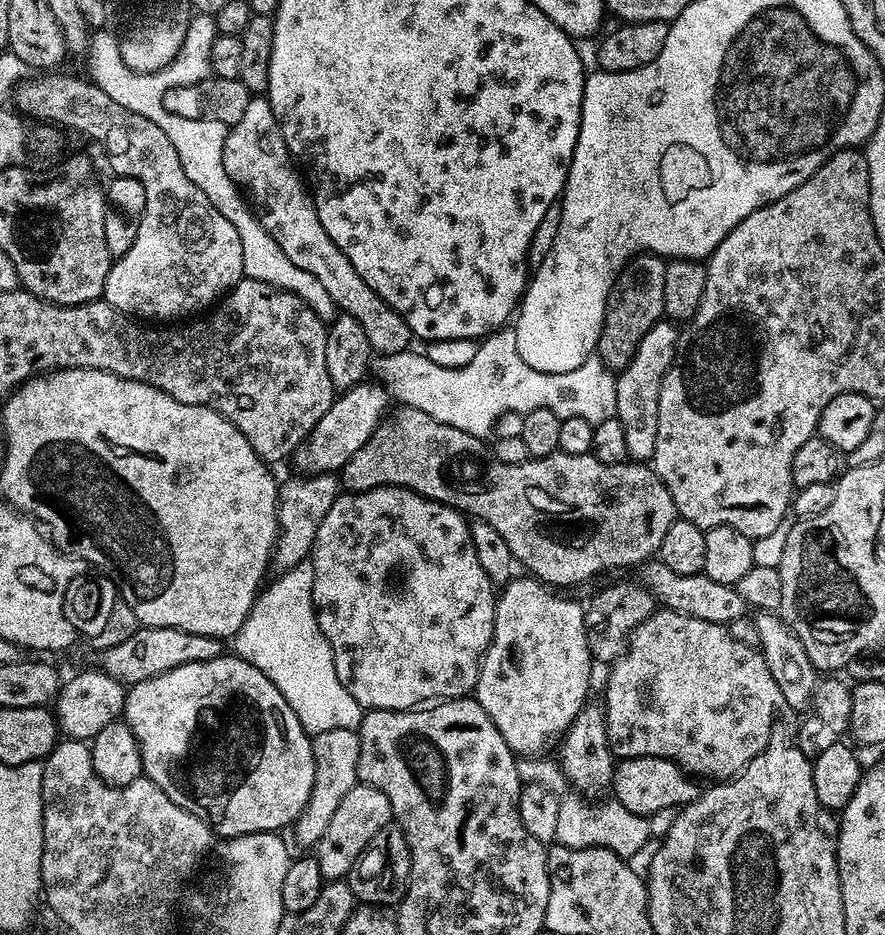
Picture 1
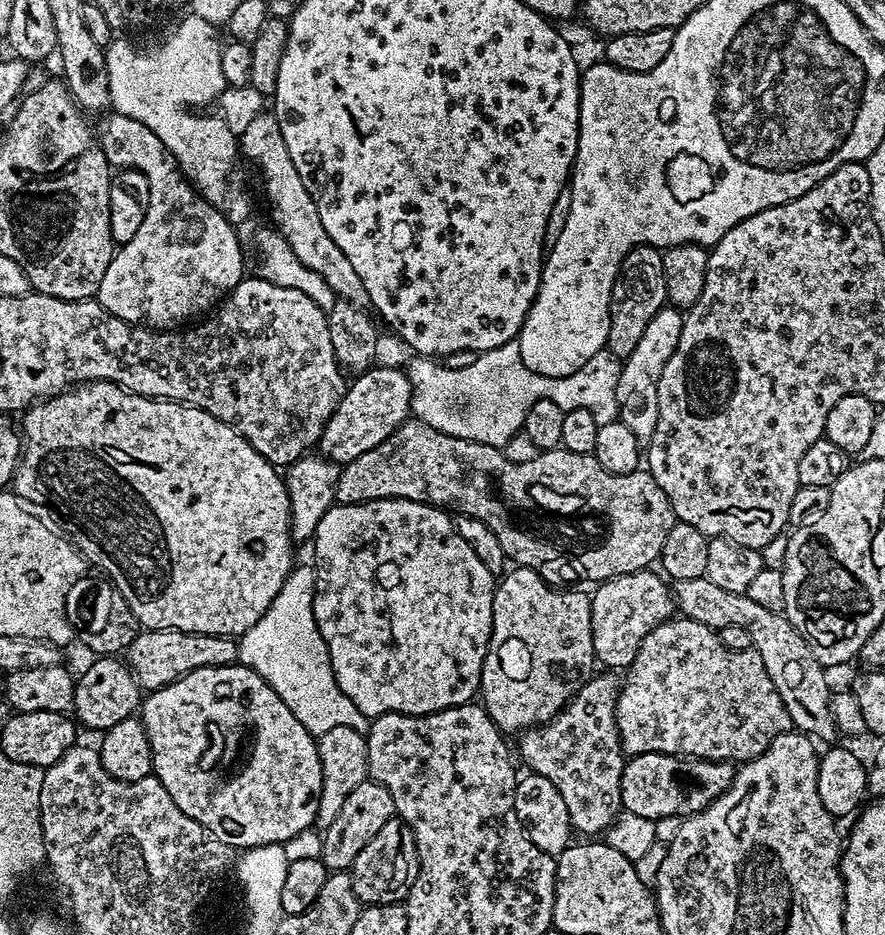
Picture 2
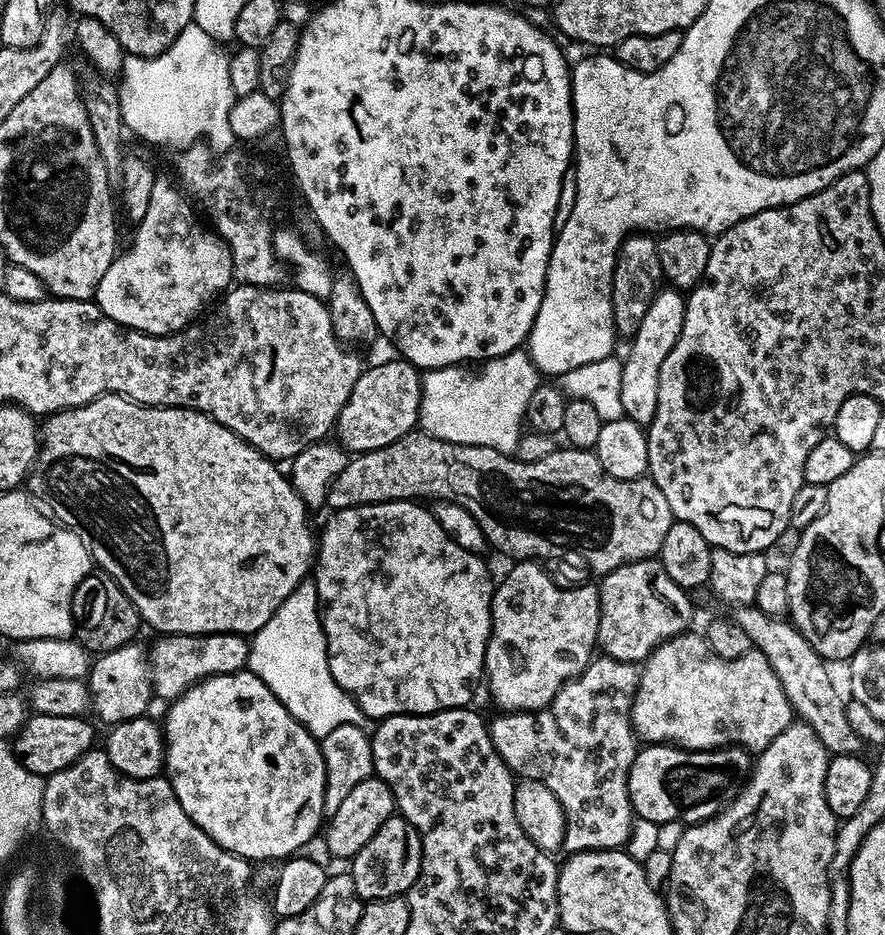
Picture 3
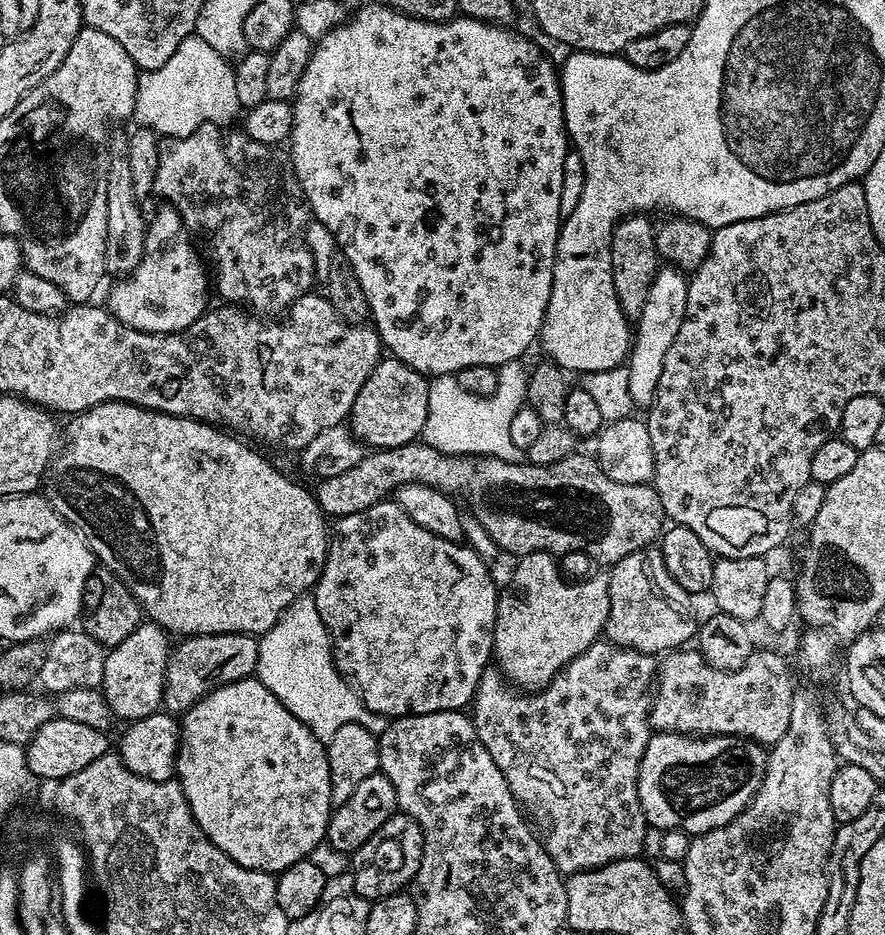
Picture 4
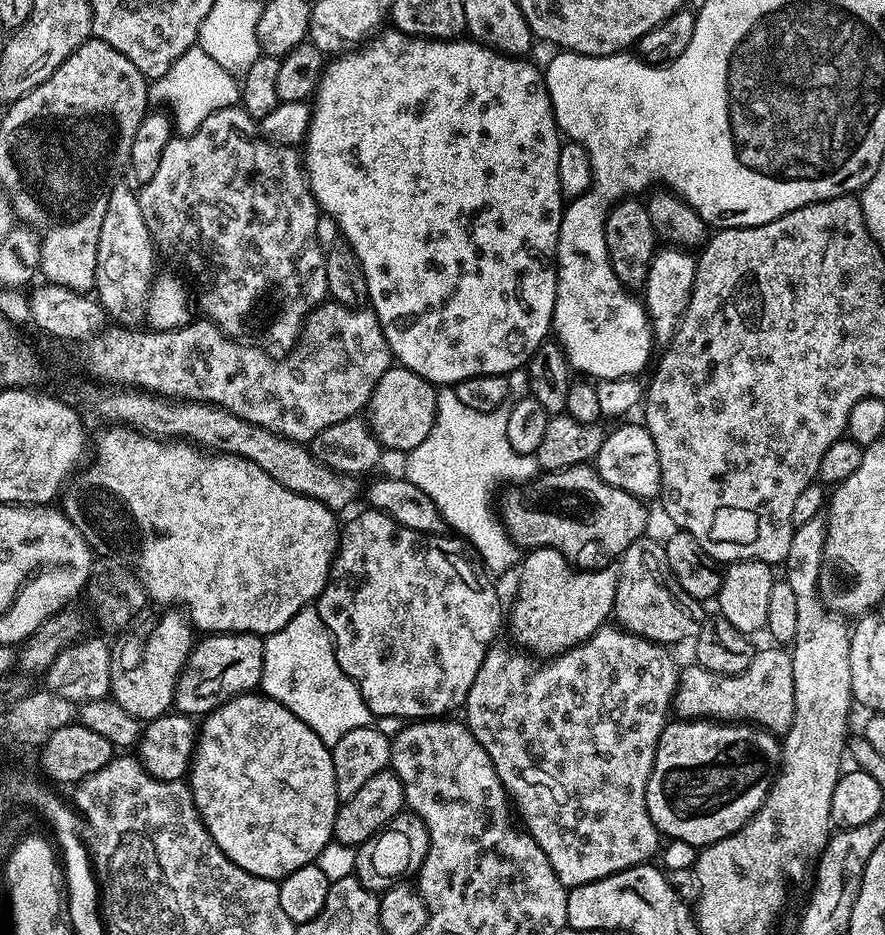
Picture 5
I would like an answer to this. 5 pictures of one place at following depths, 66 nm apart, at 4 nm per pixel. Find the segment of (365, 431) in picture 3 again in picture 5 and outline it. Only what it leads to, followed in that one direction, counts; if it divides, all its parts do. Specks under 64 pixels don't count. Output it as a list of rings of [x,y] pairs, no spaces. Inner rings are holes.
[[[393,366],[378,378],[372,396],[368,399],[366,423],[376,436],[381,449],[393,448],[396,452],[413,452],[430,434],[436,417],[437,389],[408,368]]]

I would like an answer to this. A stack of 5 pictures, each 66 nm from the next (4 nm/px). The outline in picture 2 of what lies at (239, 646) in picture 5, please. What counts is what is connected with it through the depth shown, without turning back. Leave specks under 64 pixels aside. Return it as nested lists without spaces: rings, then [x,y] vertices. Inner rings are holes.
[[[157,628],[140,631],[126,650],[126,663],[145,693],[156,692],[162,686],[170,686],[170,682],[199,668],[217,668],[235,664],[237,660],[238,644],[231,636]]]

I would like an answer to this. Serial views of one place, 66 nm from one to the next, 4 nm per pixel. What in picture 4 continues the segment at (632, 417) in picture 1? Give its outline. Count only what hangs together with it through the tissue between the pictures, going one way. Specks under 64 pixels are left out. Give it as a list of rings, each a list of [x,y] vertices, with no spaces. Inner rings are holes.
[[[657,268],[654,282],[650,282],[646,306],[642,306],[642,314],[635,317],[634,341],[626,367],[630,374],[630,398],[637,409],[647,410],[654,402],[658,378],[662,378],[662,362],[666,362],[666,350],[670,350],[670,342],[674,342],[678,330],[682,330],[682,322],[686,318],[688,282],[689,277],[678,268]]]

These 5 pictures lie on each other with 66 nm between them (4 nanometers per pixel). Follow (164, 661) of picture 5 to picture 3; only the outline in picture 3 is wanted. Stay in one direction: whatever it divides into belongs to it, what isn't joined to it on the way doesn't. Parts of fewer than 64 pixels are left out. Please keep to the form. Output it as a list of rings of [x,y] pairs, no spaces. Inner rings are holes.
[[[140,642],[123,644],[112,652],[101,652],[91,661],[86,677],[91,711],[105,726],[121,724],[130,718],[138,718],[154,704],[152,691],[152,667],[148,664],[148,652]]]

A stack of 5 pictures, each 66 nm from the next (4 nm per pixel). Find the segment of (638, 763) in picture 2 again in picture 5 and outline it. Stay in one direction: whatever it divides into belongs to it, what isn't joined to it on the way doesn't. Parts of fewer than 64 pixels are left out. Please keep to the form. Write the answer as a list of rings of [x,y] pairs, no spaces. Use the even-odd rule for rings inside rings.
[[[677,719],[665,724],[658,738],[658,750],[646,786],[646,810],[656,831],[673,840],[688,842],[697,850],[737,832],[762,806],[776,781],[781,747],[781,741],[773,733],[736,722]]]

